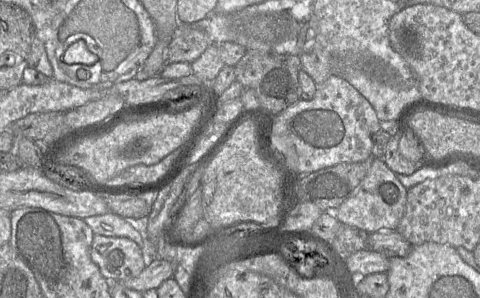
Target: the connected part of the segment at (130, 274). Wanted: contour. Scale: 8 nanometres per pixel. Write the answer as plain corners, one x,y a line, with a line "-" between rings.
94,235
90,258
108,281
137,277
145,268
140,246
126,237

